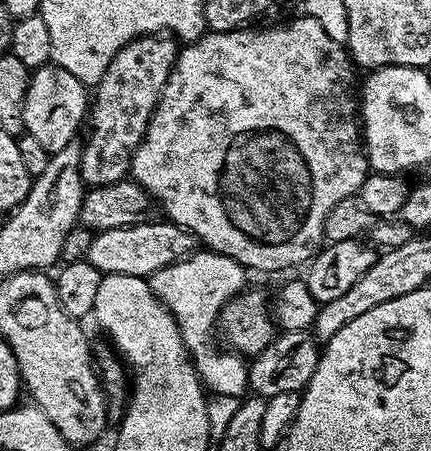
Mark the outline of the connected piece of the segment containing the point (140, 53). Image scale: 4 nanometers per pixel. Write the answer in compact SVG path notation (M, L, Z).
M148 35L130 41L117 51L113 63L109 63L105 75L94 86L93 100L89 105L81 155L84 186L117 183L128 176L133 155L143 141L149 119L173 71L179 50L176 38L170 35Z

